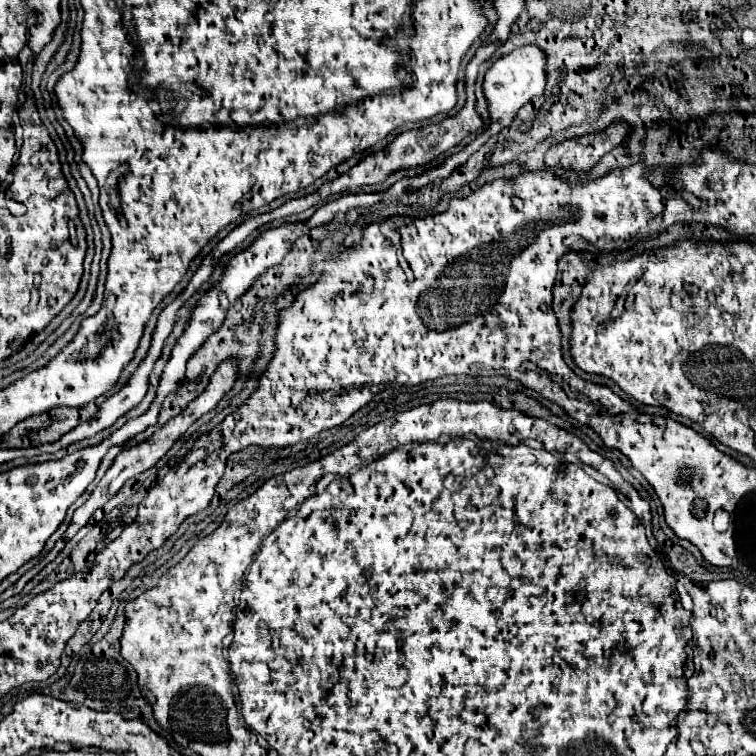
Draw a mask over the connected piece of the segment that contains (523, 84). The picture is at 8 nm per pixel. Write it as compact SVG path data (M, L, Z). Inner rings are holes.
M525 45L523 49L515 49L509 55L497 59L485 73L485 83L483 83L491 117L501 119L503 125L509 125L525 103L529 103L537 95L543 95L547 85L545 65L547 65L547 53L537 45Z

